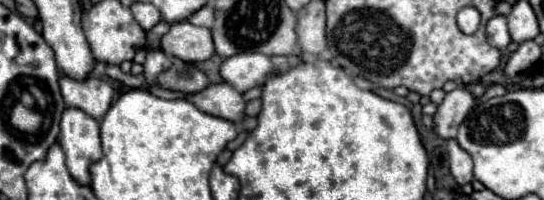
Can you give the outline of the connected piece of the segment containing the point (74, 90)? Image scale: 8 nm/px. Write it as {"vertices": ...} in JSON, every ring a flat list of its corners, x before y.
{"vertices":[[66,75,60,77,60,89,62,97,66,101,66,107,76,107,88,113,94,119,102,119,106,111,110,109,114,89,96,77,88,77,84,81,68,79]]}

